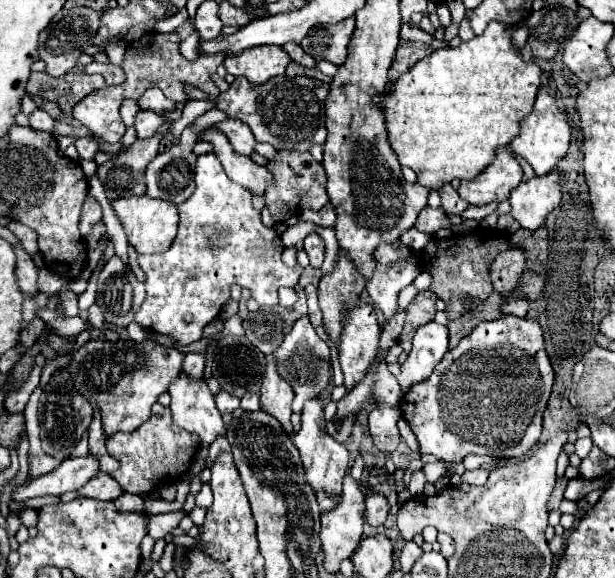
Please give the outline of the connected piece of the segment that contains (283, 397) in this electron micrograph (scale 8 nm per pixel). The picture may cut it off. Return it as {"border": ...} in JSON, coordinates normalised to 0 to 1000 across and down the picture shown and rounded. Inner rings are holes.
{"border":[[[437,625],[424,663],[424,708],[444,718],[470,753],[476,753],[473,694],[476,694],[476,673],[454,652],[447,628]]]}

